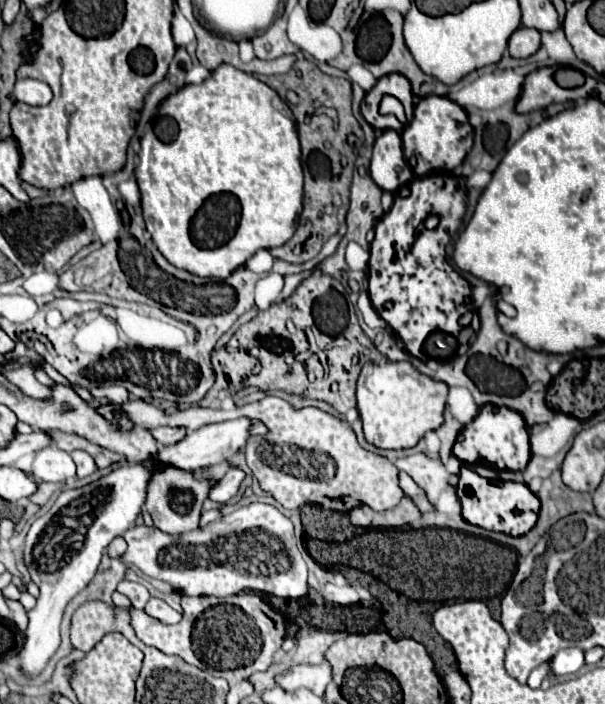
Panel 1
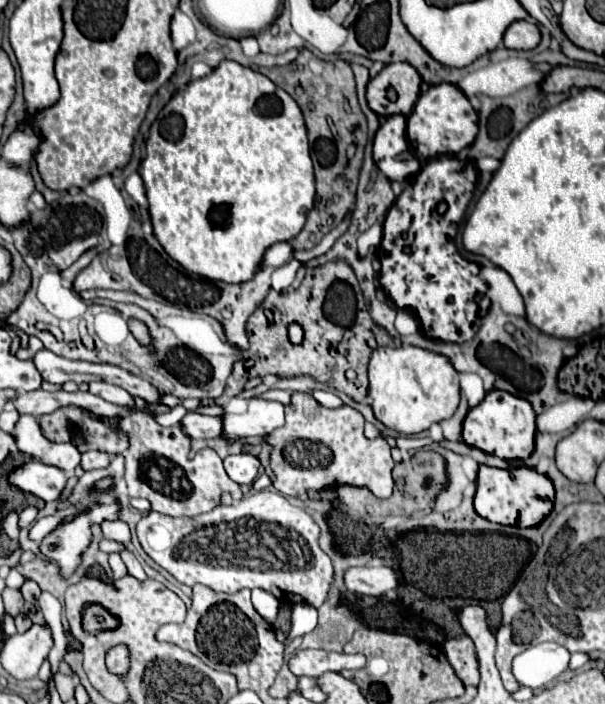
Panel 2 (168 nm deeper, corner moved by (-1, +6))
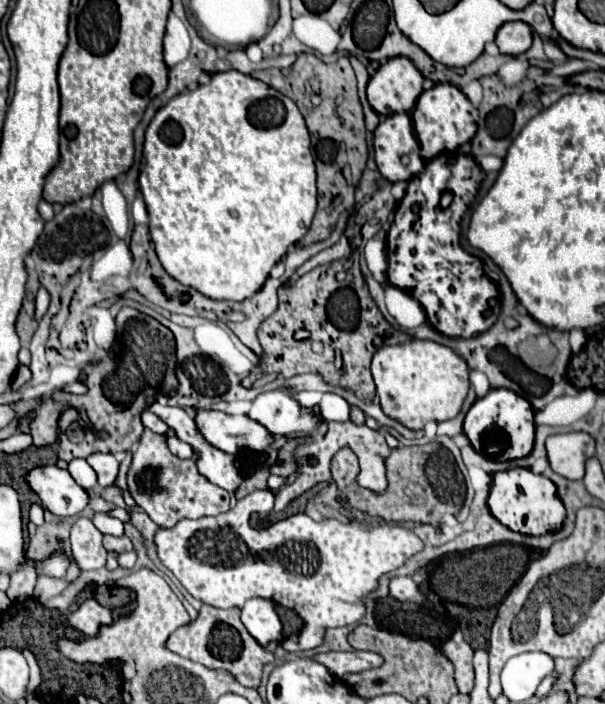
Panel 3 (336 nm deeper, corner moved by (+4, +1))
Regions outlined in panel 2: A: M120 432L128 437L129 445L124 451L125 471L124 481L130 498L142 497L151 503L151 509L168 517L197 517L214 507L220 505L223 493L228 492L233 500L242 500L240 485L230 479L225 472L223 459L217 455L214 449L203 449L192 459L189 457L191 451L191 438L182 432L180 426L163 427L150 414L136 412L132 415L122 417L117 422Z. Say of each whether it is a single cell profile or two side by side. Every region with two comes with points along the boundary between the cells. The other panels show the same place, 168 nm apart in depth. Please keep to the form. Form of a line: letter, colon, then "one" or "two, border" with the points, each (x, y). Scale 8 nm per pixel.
A: one

